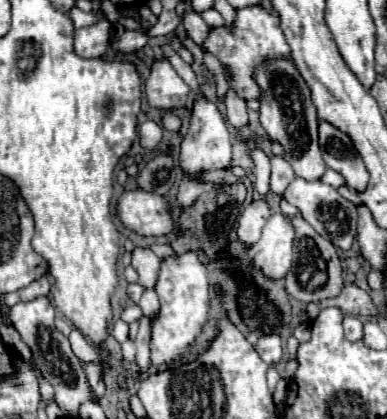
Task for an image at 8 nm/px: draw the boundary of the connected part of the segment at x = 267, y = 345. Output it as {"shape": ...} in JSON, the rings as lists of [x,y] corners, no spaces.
{"shape":[[[264,335],[258,339],[258,345],[256,345],[256,351],[258,355],[268,363],[268,365],[278,365],[282,361],[282,341],[278,335]]]}

